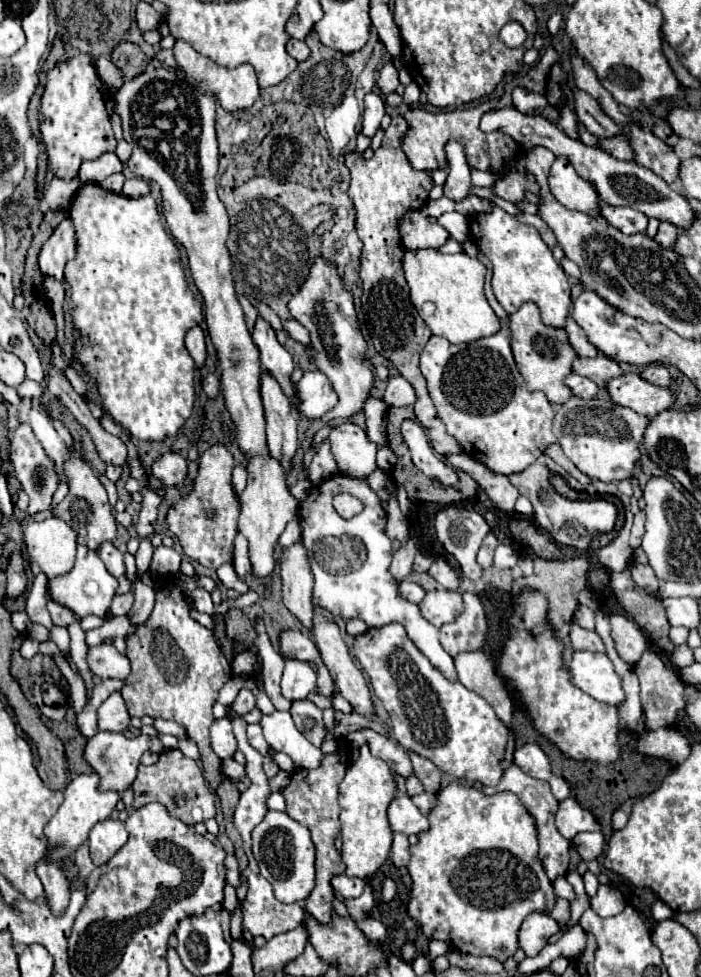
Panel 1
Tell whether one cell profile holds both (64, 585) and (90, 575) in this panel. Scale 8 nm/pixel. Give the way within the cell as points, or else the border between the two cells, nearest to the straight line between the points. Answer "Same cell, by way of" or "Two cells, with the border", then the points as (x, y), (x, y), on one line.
Same cell, by way of (77, 581)

